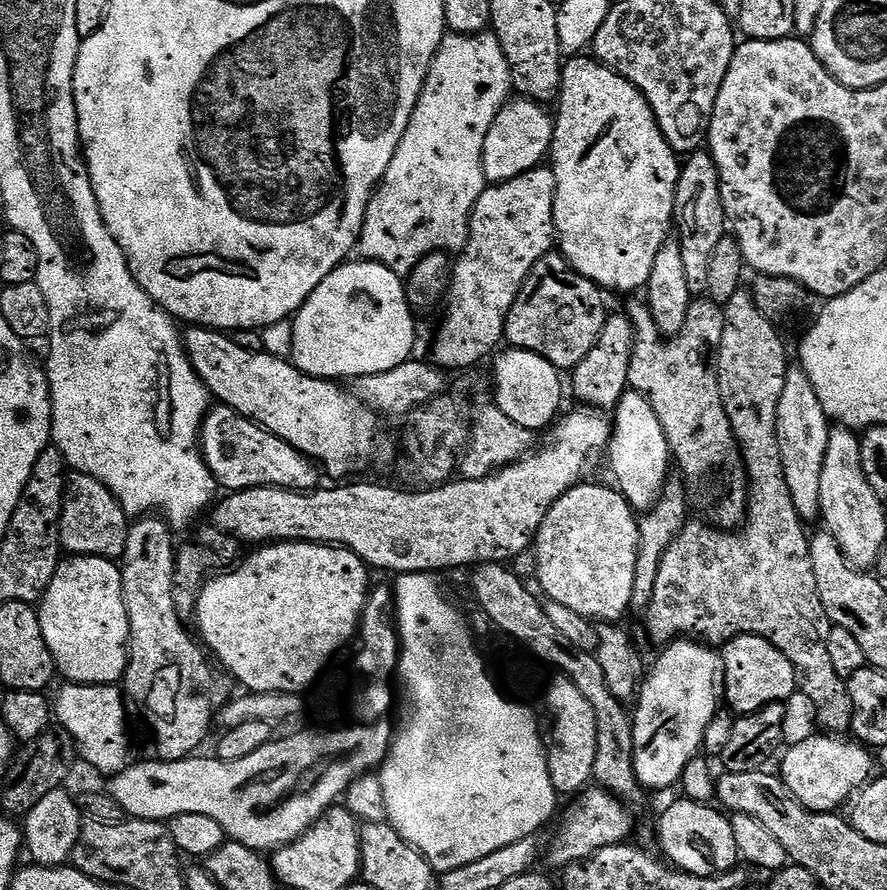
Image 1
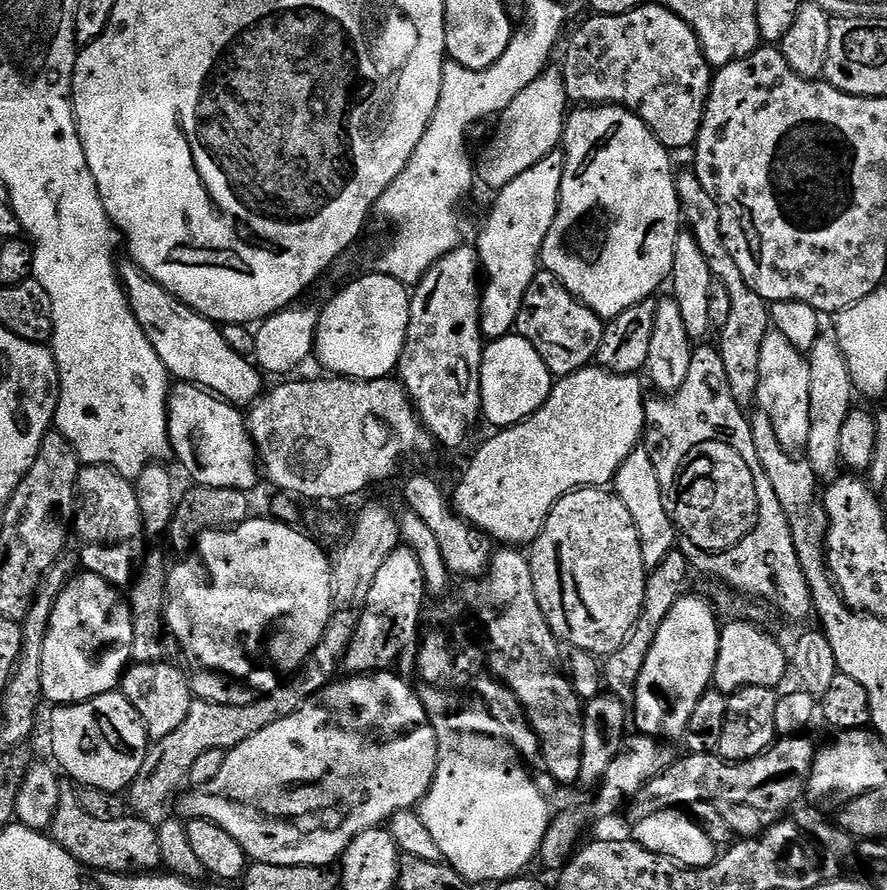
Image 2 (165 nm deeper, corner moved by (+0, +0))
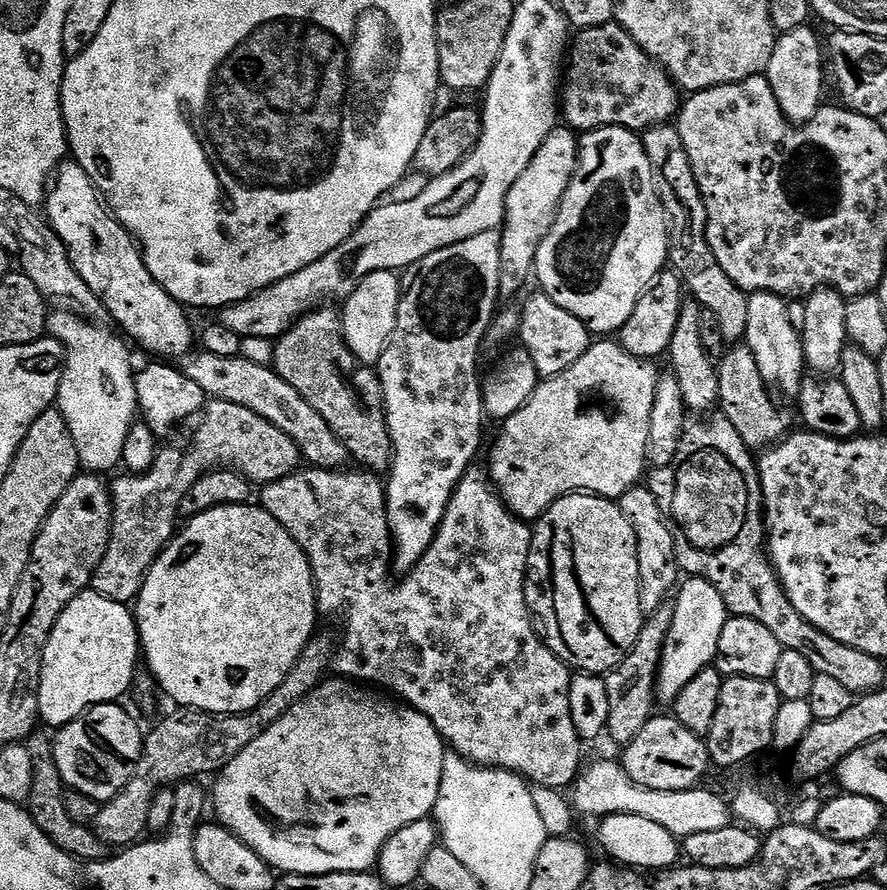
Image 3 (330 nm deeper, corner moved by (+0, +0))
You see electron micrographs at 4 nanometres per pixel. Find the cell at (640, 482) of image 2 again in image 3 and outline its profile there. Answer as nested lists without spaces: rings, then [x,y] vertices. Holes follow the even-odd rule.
[[[644,487],[630,489],[620,496],[618,503],[622,514],[626,514],[630,526],[634,526],[634,538],[638,542],[640,605],[647,614],[658,610],[658,606],[669,603],[670,597],[681,583],[682,573],[678,562],[678,536],[666,515],[665,505],[650,489]]]

